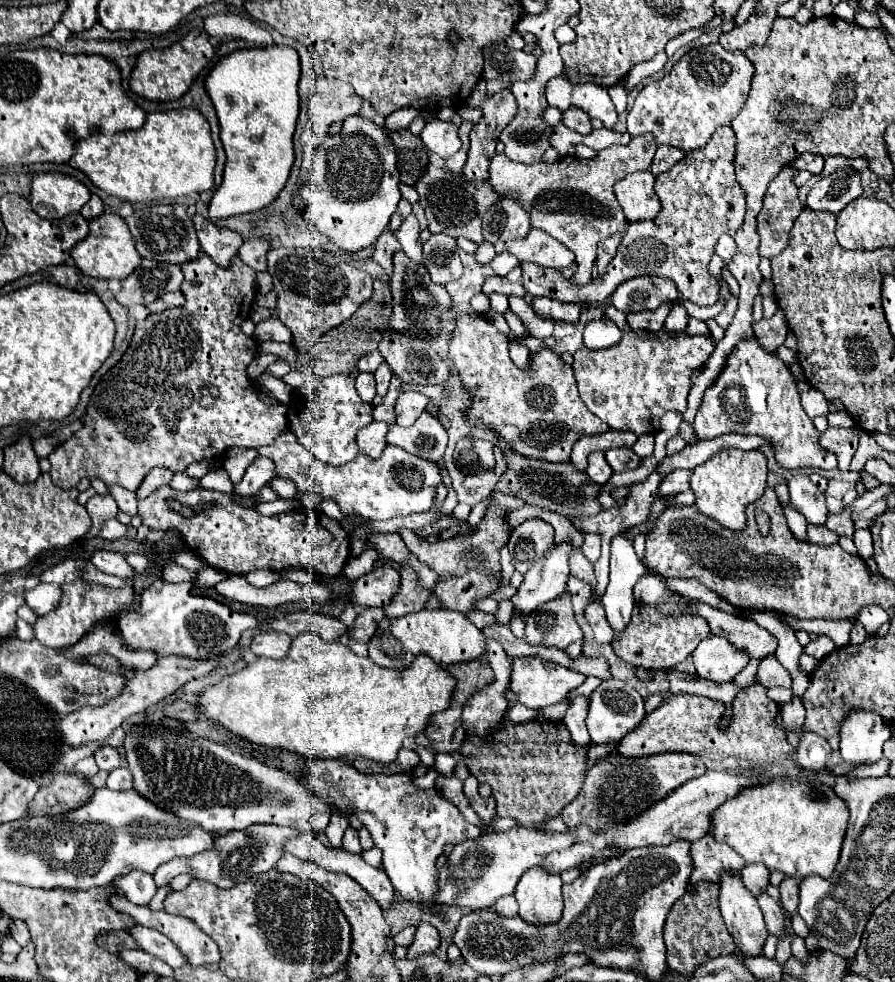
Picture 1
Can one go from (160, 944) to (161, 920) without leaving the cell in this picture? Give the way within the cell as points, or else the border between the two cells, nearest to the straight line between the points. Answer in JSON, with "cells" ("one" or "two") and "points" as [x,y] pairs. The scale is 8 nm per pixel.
{"cells":"two","points":[[138,924],[168,935],[169,939],[172,939],[177,944],[177,947],[180,948],[181,953],[186,955],[188,966]]}

